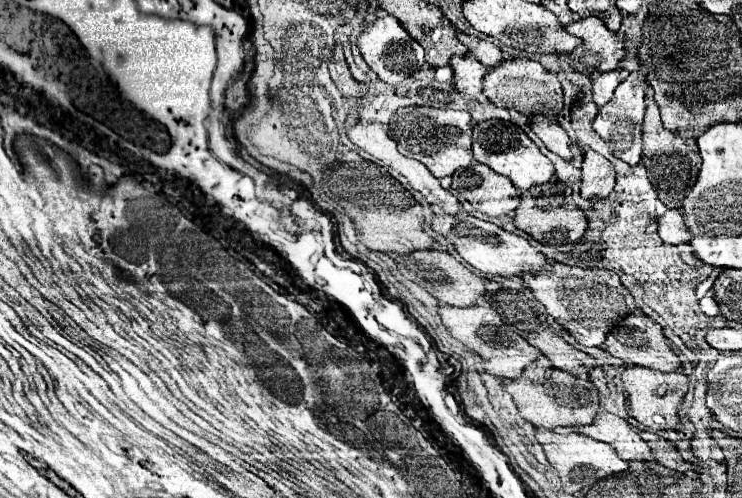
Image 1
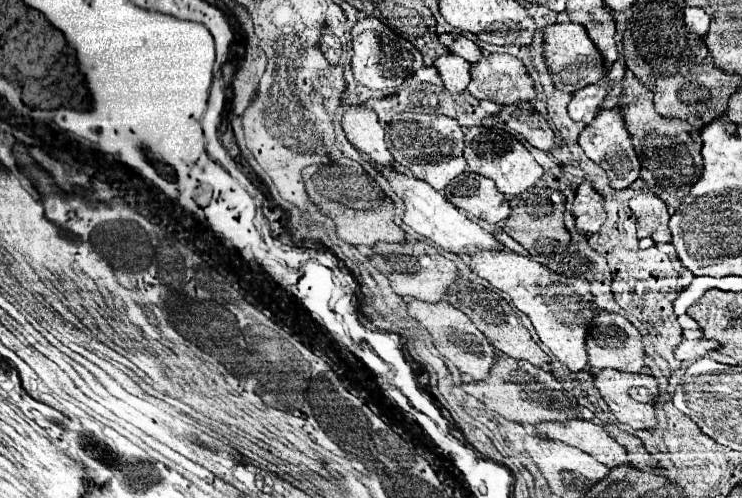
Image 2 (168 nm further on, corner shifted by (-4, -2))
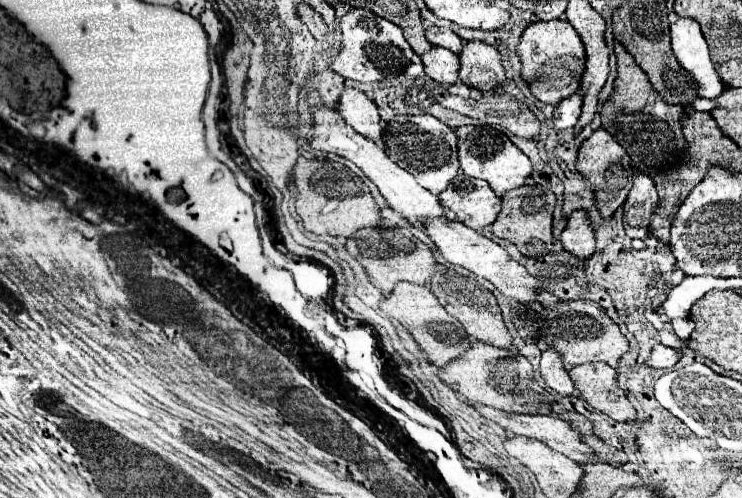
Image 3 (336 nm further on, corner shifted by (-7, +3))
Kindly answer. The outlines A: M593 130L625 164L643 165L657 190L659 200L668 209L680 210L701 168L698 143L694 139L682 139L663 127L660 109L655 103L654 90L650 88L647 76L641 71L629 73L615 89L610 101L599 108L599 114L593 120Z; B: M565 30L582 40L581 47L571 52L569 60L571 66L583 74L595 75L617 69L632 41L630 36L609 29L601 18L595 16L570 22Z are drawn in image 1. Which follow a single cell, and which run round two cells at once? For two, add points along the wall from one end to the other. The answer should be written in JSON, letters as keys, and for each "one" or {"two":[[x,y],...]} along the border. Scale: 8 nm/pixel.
{"A":{"two":[[650,88],[644,93],[645,109],[641,122],[642,145],[640,163]]},"B":"one"}

